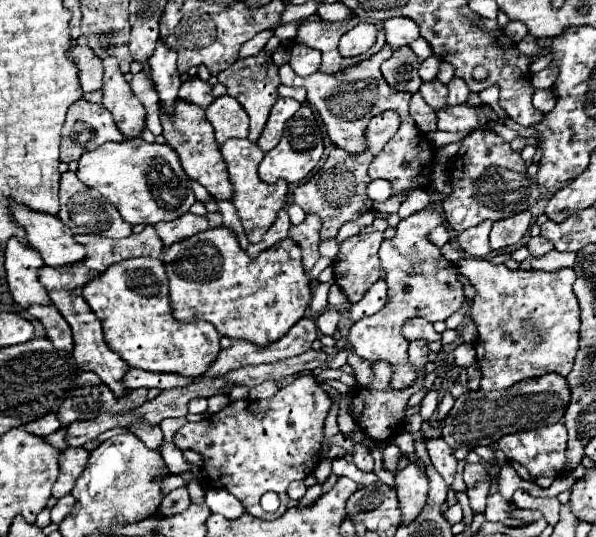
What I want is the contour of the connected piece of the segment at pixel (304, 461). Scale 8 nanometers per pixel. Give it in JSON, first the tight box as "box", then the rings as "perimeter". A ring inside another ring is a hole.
{"box":[173,376,331,520],"perimeter":[[[299,376],[269,400],[237,400],[213,416],[183,424],[173,436],[173,444],[181,450],[195,450],[201,454],[201,470],[207,480],[203,482],[205,488],[225,488],[243,500],[243,506],[251,516],[275,520],[289,508],[287,486],[293,480],[305,480],[313,474],[321,460],[325,436],[323,422],[329,408],[331,398],[315,382],[315,378]],[[265,492],[275,492],[281,498],[281,506],[273,514],[265,512],[259,504]]]}

